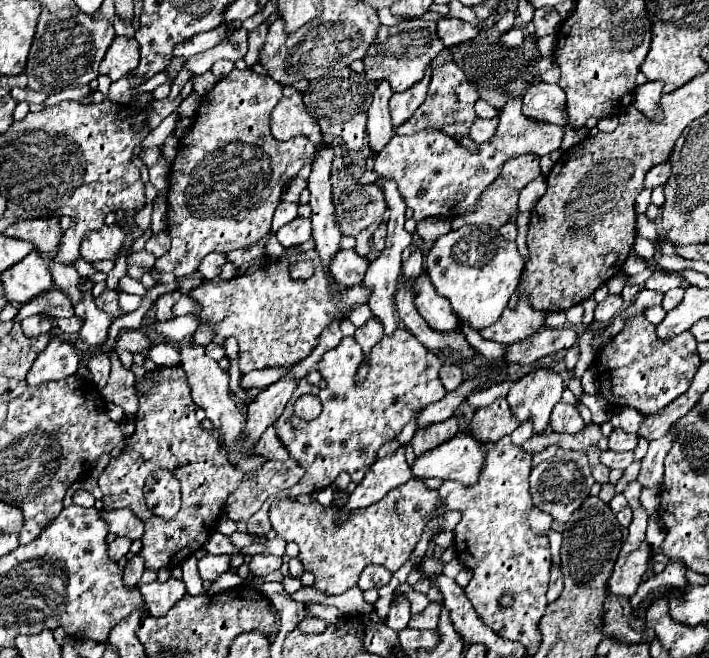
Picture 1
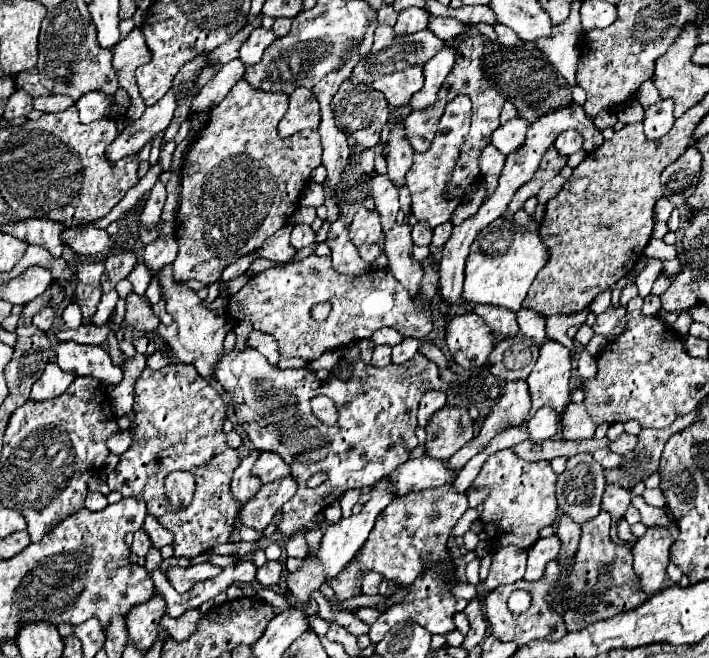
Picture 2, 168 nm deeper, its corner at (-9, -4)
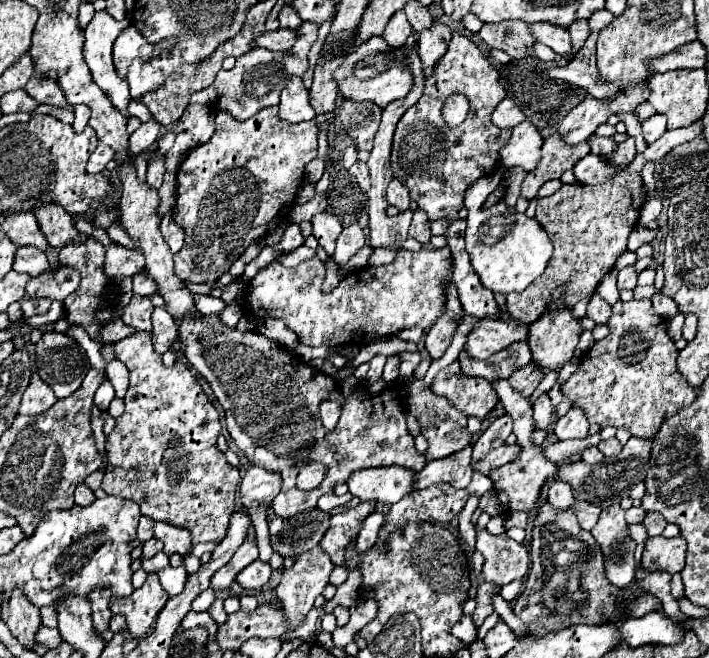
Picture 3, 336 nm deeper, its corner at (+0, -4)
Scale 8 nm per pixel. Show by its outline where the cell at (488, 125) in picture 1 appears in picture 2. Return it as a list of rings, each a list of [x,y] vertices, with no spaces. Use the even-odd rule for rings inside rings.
[[[511,118],[509,122],[501,124],[493,136],[491,144],[501,152],[501,154],[511,154],[523,144],[523,134],[527,132],[527,120],[523,118]]]

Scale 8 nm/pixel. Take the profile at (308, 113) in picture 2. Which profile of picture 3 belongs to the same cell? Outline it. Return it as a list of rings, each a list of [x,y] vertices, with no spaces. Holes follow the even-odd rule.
[[[298,76],[290,78],[280,96],[280,118],[296,124],[296,122],[312,120],[314,116],[316,116],[316,112],[312,110],[310,96],[308,96],[308,90],[304,88],[302,80]]]

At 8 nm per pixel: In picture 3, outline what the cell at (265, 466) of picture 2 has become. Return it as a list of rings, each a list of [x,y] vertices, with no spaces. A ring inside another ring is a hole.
[[[252,466],[240,482],[240,502],[260,516],[268,516],[264,510],[272,504],[280,490],[282,480],[258,466]]]

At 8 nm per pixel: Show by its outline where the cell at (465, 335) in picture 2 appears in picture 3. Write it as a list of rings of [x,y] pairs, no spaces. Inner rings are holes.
[[[484,318],[478,322],[478,326],[470,332],[468,342],[464,350],[474,358],[474,360],[486,360],[492,354],[506,350],[508,346],[516,342],[526,342],[528,344],[528,326],[520,324],[516,320],[490,320]]]

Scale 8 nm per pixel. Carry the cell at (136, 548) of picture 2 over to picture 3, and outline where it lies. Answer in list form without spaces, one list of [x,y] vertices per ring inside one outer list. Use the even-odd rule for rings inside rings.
[[[148,516],[140,518],[140,526],[138,526],[138,540],[140,542],[146,542],[146,540],[150,540],[154,536],[154,524],[156,522],[152,518],[148,518]]]

